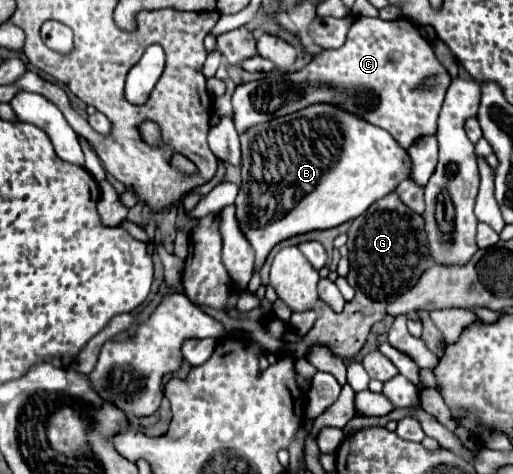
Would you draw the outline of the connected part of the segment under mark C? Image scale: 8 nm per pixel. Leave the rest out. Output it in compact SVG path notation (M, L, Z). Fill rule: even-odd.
M359 18L349 30L345 46L341 46L339 50L323 50L315 54L313 60L297 72L275 74L257 82L247 82L237 86L233 94L235 128L241 134L259 122L267 122L273 118L299 112L299 108L307 108L309 104L327 102L337 108L345 108L355 116L361 116L365 122L373 126L387 130L401 148L409 150L409 146L417 138L425 138L437 132L437 116L439 116L445 92L449 88L449 82L451 80L449 80L447 68L437 60L433 48L419 34L415 24L411 24L409 20L385 22L381 18ZM425 78L433 78L433 86L421 86Z

